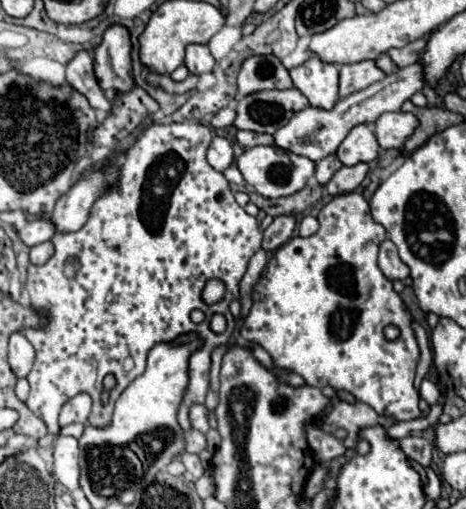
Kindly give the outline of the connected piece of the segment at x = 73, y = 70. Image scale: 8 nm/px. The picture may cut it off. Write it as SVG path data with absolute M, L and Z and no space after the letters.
M79 51L75 59L67 65L67 83L87 97L89 105L97 111L109 113L111 103L105 99L101 87L97 85L95 73L93 73L93 61L87 51Z

